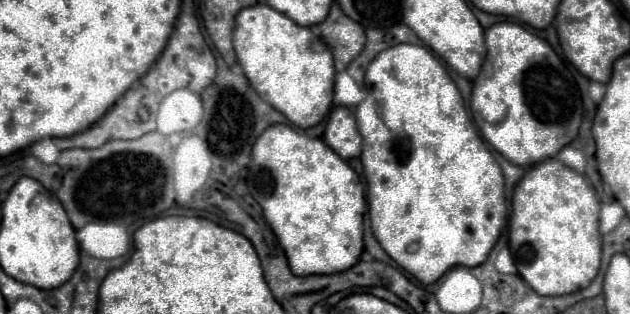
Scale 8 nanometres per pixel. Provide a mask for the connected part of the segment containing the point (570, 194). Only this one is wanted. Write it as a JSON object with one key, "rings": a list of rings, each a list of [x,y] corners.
{"rings":[[[547,159],[529,169],[515,187],[511,201],[509,249],[513,253],[519,275],[539,295],[567,295],[589,287],[601,267],[601,233],[599,233],[599,199],[587,179],[565,167],[557,159]]]}

